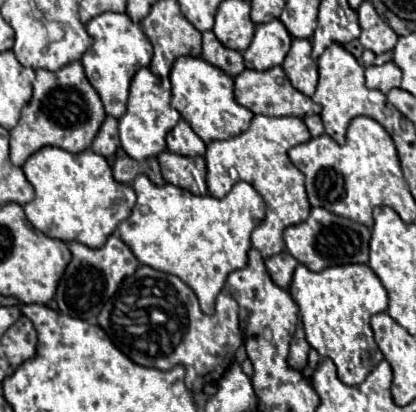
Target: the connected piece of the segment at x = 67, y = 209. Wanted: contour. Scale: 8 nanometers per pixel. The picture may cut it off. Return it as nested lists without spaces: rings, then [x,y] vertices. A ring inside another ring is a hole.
[[[43,147],[25,161],[23,171],[35,189],[35,199],[23,207],[25,215],[47,237],[101,247],[135,207],[133,187],[115,181],[107,159],[91,149],[69,153],[59,147]]]

